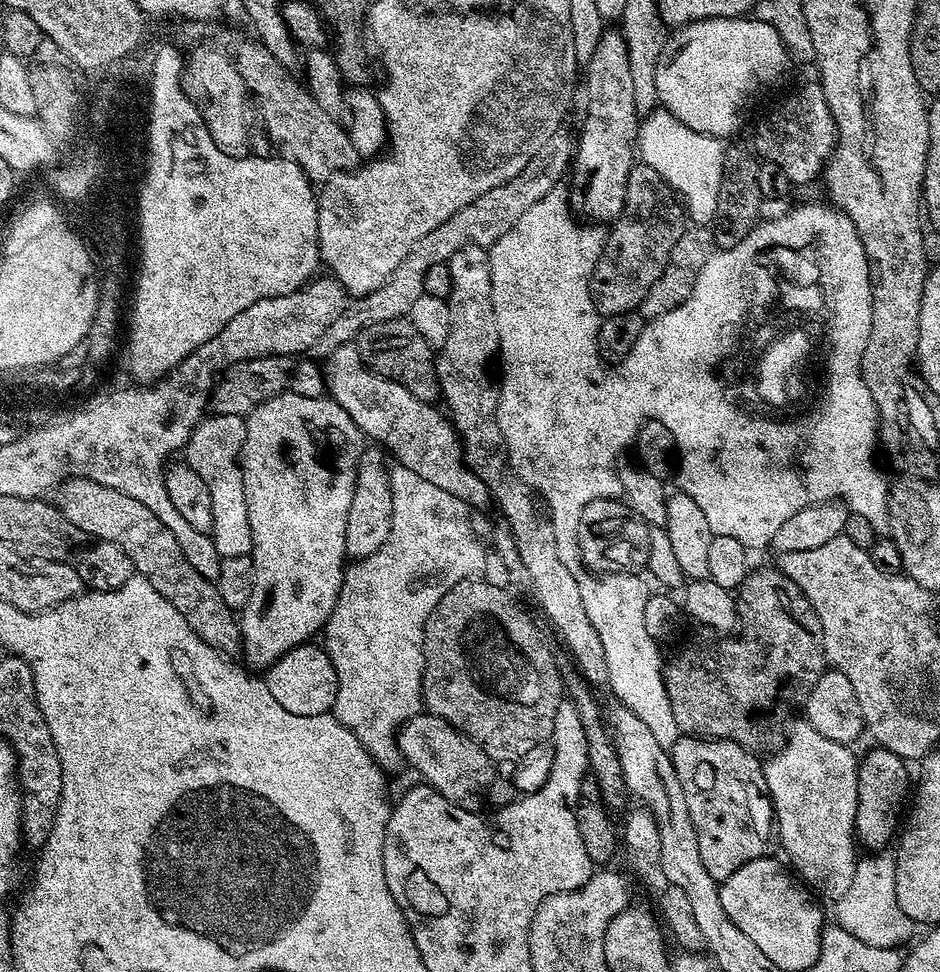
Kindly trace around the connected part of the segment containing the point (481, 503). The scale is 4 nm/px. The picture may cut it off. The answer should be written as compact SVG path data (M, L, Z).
M355 343L343 344L329 352L322 367L324 369L324 386L330 399L338 406L342 406L342 410L346 410L346 414L350 414L352 421L360 427L361 432L369 441L375 442L381 449L387 450L390 456L390 451L392 451L391 459L395 463L414 470L414 474L419 474L421 478L426 478L426 482L438 486L441 490L446 490L446 494L454 494L454 498L467 504L469 509L476 510L476 508L484 508L490 504L486 482L482 482L482 478L478 478L478 474L474 474L474 470L470 470L465 464L464 446L460 443L460 438L449 417L441 409L440 413L438 409L432 408L436 406L429 401L414 398L414 394L410 394L410 390L406 390L406 386L372 371L367 363L360 359Z

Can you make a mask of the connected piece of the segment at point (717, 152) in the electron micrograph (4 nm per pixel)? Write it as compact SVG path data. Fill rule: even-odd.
M663 110L649 112L640 121L639 159L662 174L677 197L682 198L687 219L696 226L708 226L716 219L726 151L725 145L720 144L723 143L717 137L690 130L690 126L678 122L674 114Z

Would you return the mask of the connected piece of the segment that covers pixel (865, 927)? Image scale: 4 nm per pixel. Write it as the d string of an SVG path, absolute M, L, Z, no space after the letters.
M880 850L868 856L870 857L866 860L864 858L857 859L854 882L850 882L850 890L846 890L846 894L842 894L839 900L835 901L835 923L842 930L854 934L854 938L858 938L858 942L866 942L866 946L900 948L903 945L903 940L909 939L908 941L911 941L913 939L912 928L914 929L914 922L909 916L902 914L902 910L898 906L898 898L896 897L896 857L888 850Z

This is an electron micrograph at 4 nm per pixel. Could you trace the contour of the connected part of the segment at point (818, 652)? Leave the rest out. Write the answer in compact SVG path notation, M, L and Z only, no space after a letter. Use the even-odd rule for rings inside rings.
M753 567L749 571L748 576L742 581L740 587L735 589L736 598L736 619L738 621L738 633L740 632L740 640L735 640L735 635L728 634L723 638L712 638L716 640L696 640L693 644L688 644L672 661L663 665L664 685L666 686L666 698L670 698L670 710L674 714L674 722L678 722L681 733L690 736L699 736L709 740L733 740L738 742L748 751L757 754L771 754L777 748L783 746L786 736L781 732L764 732L767 728L772 728L776 724L776 720L784 720L788 716L788 707L797 700L803 701L808 695L808 691L814 686L814 682L818 682L818 678L822 678L822 674L826 671L826 657L824 655L824 639L822 638L822 622L818 622L818 614L814 614L814 606L810 606L810 602L806 598L806 594L802 594L802 590L794 582L790 582L790 578L786 578L786 574L782 574L779 567L772 568L756 568Z

